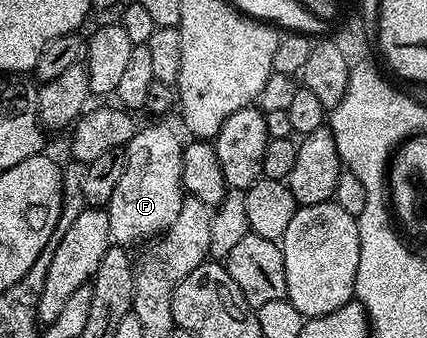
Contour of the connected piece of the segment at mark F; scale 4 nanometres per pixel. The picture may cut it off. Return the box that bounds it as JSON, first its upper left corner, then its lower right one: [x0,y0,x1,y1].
[105,126,185,248]

